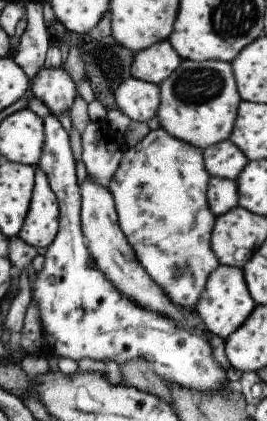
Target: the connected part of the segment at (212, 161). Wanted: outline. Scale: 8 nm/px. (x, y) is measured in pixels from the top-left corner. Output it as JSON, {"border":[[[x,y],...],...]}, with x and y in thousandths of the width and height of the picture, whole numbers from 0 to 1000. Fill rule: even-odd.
{"border":[[[839,333],[757,356],[768,409],[790,420],[880,428],[929,380],[918,368],[865,340]]]}

